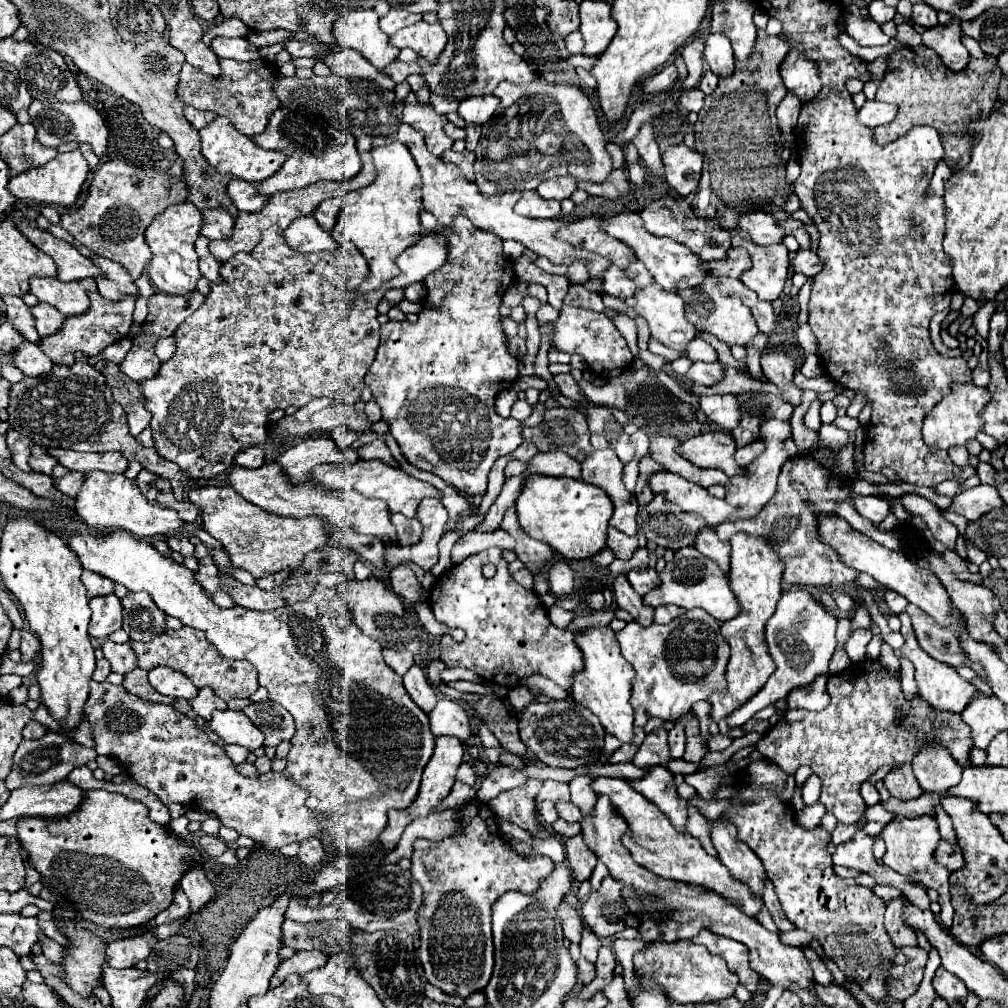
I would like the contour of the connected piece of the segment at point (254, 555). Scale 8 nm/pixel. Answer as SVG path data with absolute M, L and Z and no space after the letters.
M199 487L191 489L187 497L201 511L201 527L223 543L235 567L249 571L253 577L267 577L285 569L295 573L309 551L319 551L331 543L327 523L321 517L293 519L271 515L251 505L231 487Z

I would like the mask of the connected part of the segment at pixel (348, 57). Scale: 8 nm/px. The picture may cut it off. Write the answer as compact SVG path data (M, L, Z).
M341 49L335 55L327 55L325 63L339 77L361 77L377 83L381 89L387 89L387 91L393 91L397 85L385 71L371 67L369 61L359 51L353 51L353 49Z

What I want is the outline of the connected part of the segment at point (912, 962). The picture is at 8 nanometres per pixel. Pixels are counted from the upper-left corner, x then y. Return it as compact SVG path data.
M903 947L901 951L907 955L909 963L893 965L893 969L889 971L889 979L887 979L887 991L897 1001L905 1001L917 991L923 979L925 963L927 963L927 959L911 959L911 947Z

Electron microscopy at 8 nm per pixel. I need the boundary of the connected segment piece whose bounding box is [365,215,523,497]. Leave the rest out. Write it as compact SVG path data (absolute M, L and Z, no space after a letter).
M463 215L453 217L453 219L455 219L455 225L441 227L437 231L437 233L441 233L445 237L447 261L443 263L443 267L439 267L437 271L429 273L423 279L423 287L425 287L427 295L425 295L423 311L419 313L419 319L415 323L409 323L409 321L401 321L401 323L399 321L389 321L389 323L381 325L381 339L379 339L377 355L375 355L375 361L373 361L373 365L369 367L369 371L365 375L365 383L373 391L373 397L375 397L375 401L381 407L383 421L389 425L389 431L395 437L395 441L399 443L405 459L411 465L415 465L417 469L431 471L431 473L439 475L443 481L447 481L457 491L461 491L461 493L465 493L469 497L475 497L475 495L485 495L485 491L487 491L487 477L489 477L489 471L491 471L493 463L499 457L511 455L523 443L523 439L521 439L521 423L515 421L515 419L503 419L503 417L499 417L495 413L495 397L497 397L497 393L507 389L517 379L517 359L507 351L507 339L505 339L503 327L499 323L499 319L501 319L501 315L499 315L499 303L501 303L501 297L507 291L507 287L513 283L515 275L513 275L513 263L503 257L503 249L501 249L503 241L499 237L495 237L493 233L487 233L483 229L475 229L475 225L467 217L463 217Z

